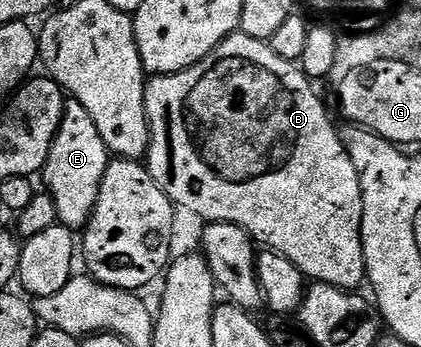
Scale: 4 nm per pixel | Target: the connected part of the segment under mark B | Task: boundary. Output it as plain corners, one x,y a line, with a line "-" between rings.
242,32
231,33
221,45
214,47
206,59
194,63
181,73
171,73
165,77
153,76
144,86
144,102
150,129
150,143
146,154
146,168
149,175
162,187
162,191
172,200
173,205
201,217
201,222
234,223
252,236
253,242
264,249
272,249
278,255
286,255
304,272
305,278
313,282
330,283
339,289
359,290
366,281
364,272
364,240
362,239
362,215
364,214
364,192
360,190
360,176
344,145
341,130
336,130
326,106
320,102
313,82
305,75
299,64
274,55
271,44
259,41

